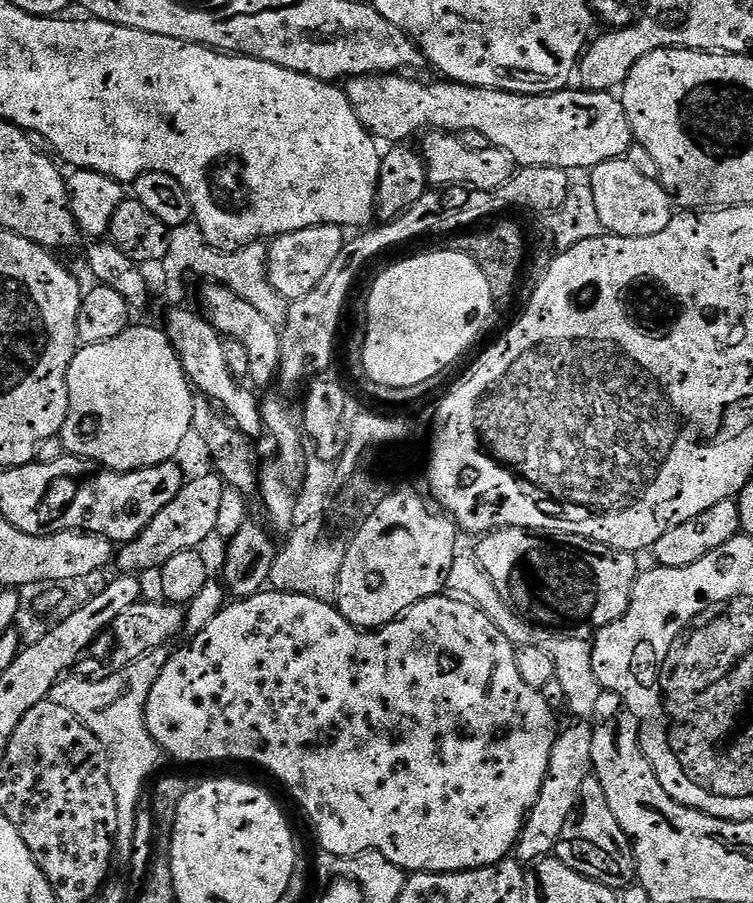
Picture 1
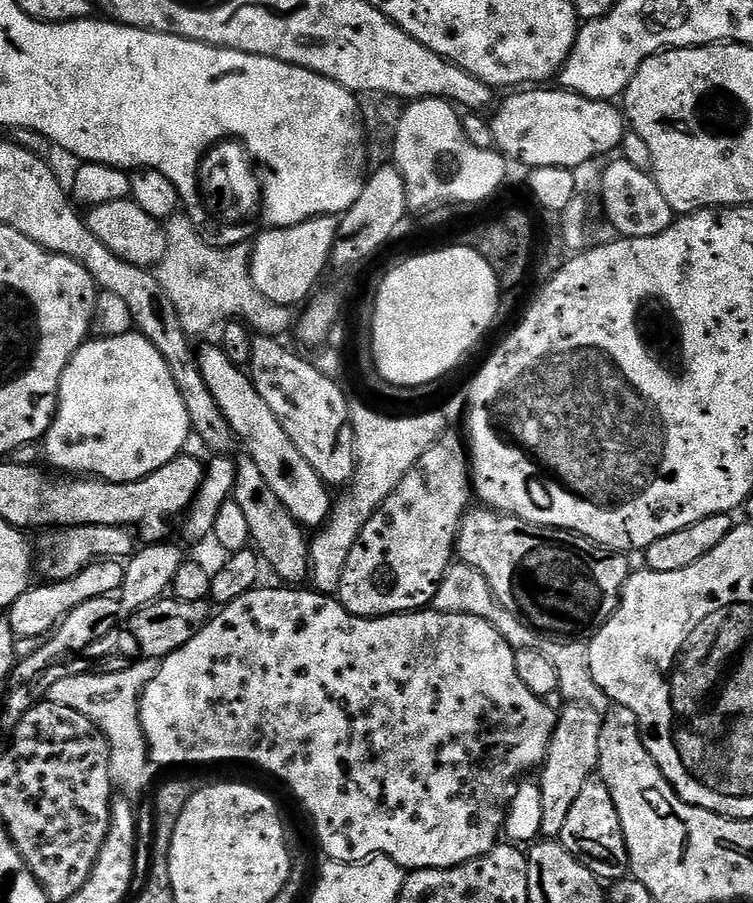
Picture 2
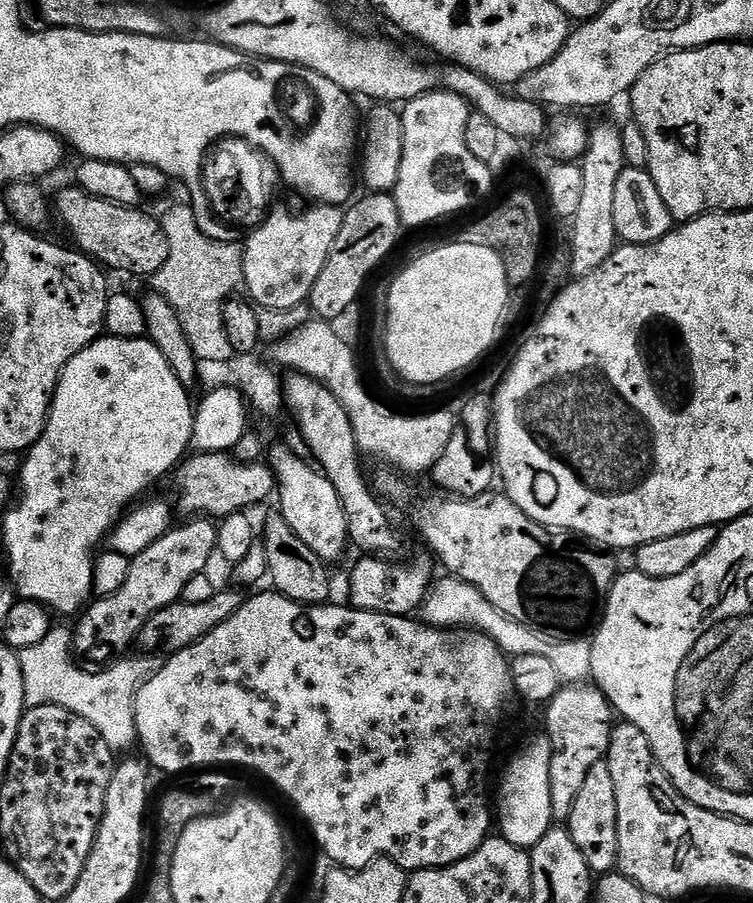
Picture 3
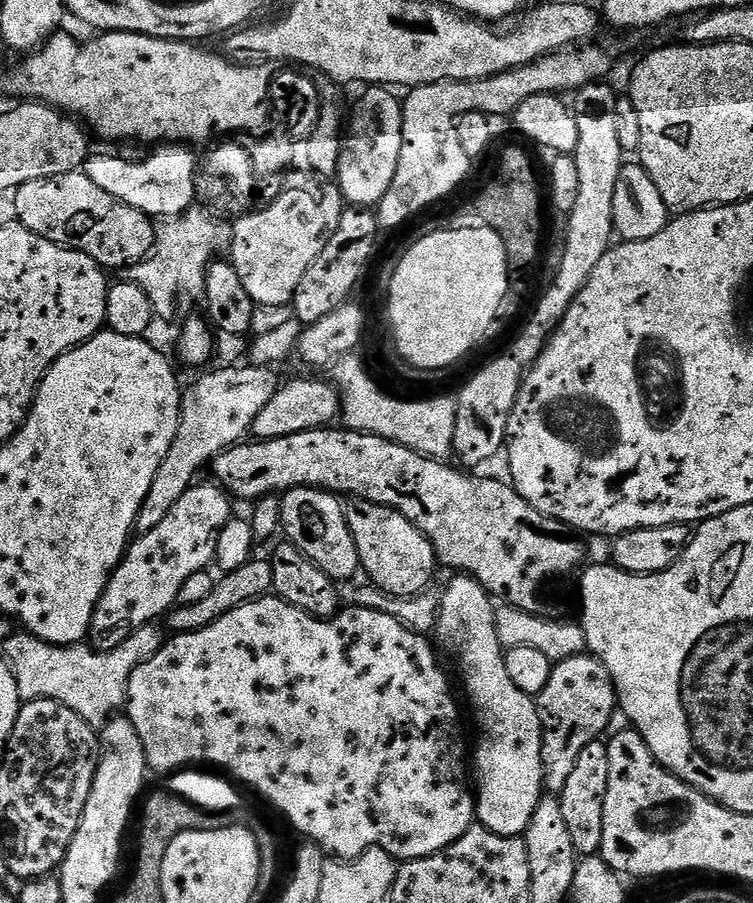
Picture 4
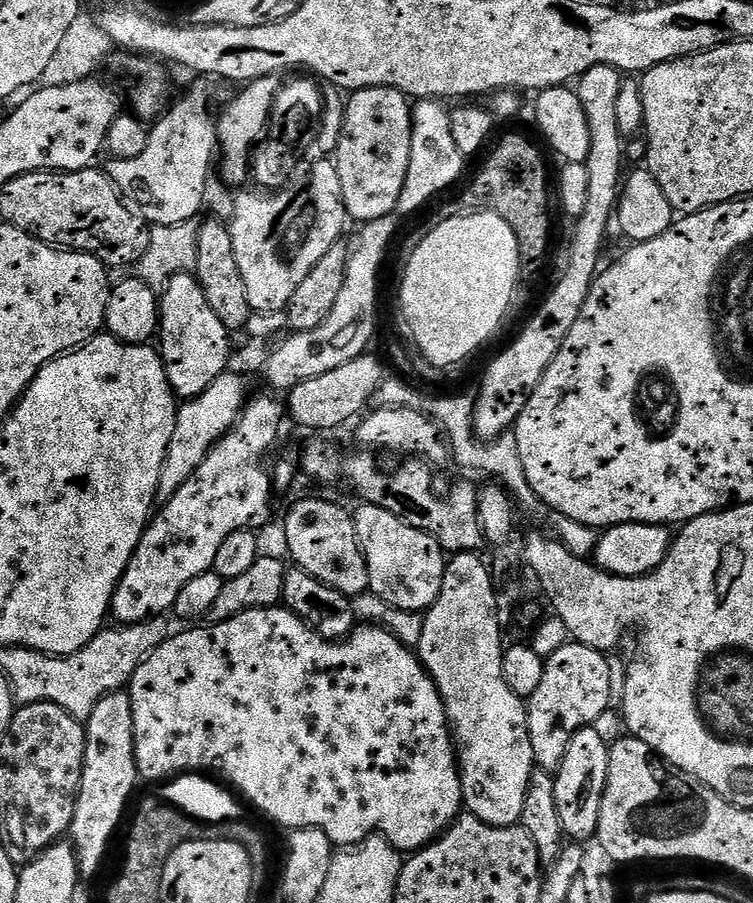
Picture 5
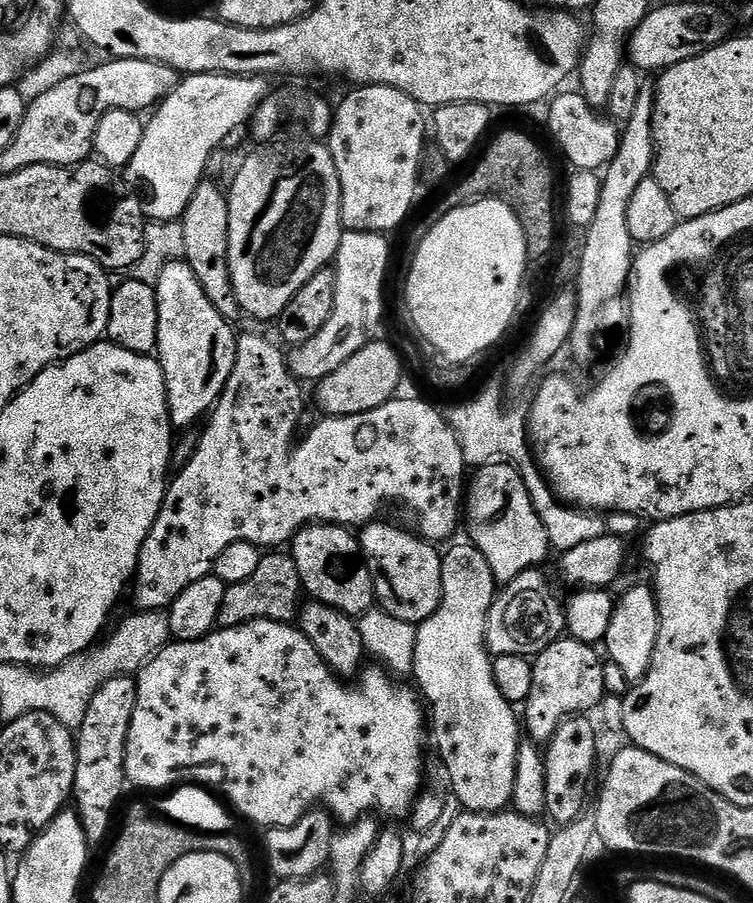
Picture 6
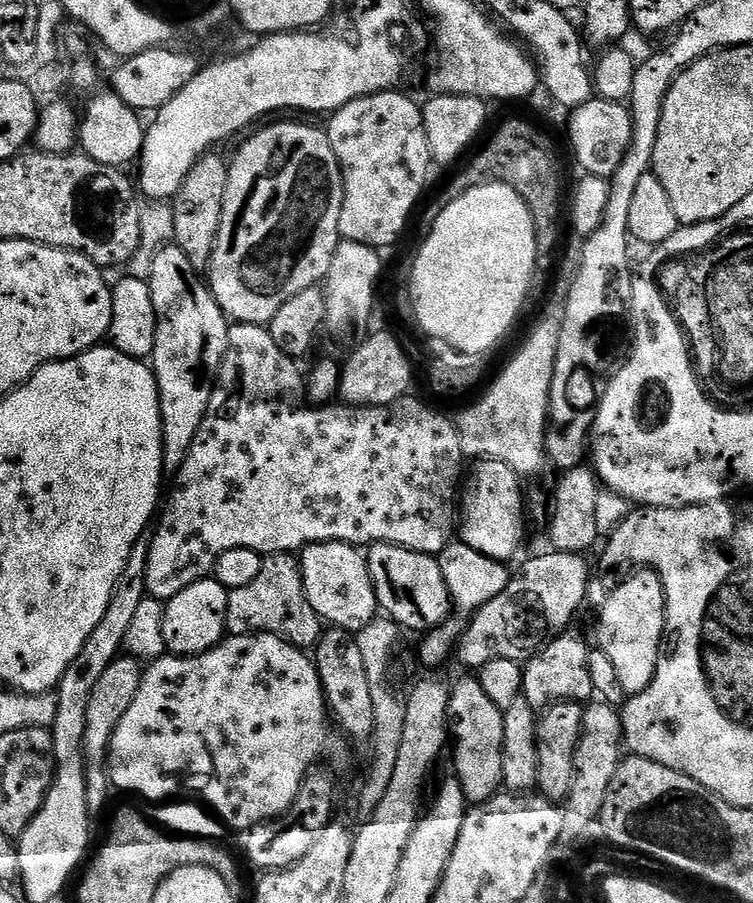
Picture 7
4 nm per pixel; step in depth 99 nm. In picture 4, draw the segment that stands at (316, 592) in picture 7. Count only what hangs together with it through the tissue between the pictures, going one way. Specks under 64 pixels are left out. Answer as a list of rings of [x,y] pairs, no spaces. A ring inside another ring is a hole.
[[[289,488],[283,493],[281,499],[281,516],[280,523],[282,525],[283,535],[288,536],[287,539],[294,545],[298,550],[302,550],[306,554],[306,558],[310,558],[310,562],[317,564],[325,574],[331,578],[333,582],[341,582],[340,580],[348,580],[351,578],[355,572],[359,573],[361,571],[360,559],[358,558],[358,546],[354,546],[354,538],[350,534],[350,526],[346,522],[346,508],[342,503],[340,505],[341,497],[339,495],[333,494],[322,488]]]

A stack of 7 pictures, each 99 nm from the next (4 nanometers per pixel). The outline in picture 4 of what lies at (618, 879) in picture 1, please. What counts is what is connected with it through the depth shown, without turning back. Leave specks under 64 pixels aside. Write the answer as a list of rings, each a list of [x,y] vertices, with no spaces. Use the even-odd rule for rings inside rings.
[[[599,739],[590,742],[590,746],[582,750],[578,763],[574,766],[574,774],[570,774],[566,786],[558,794],[562,806],[562,818],[566,818],[566,826],[570,830],[570,842],[574,842],[574,850],[581,857],[597,855],[602,846],[606,782],[610,782],[610,754],[607,743]]]

